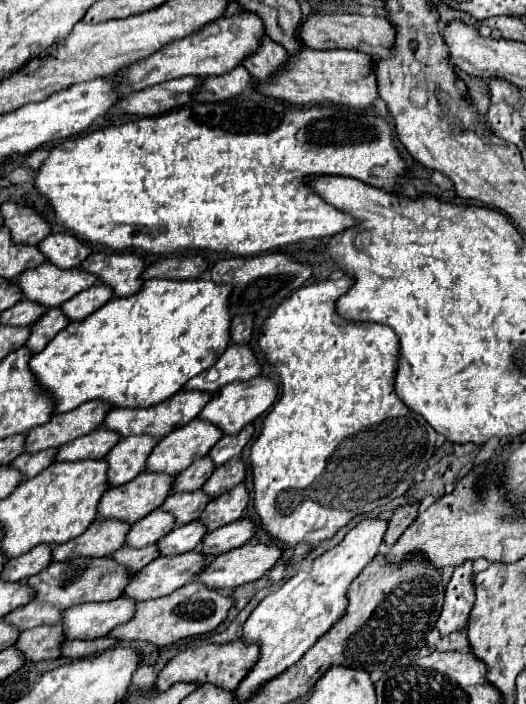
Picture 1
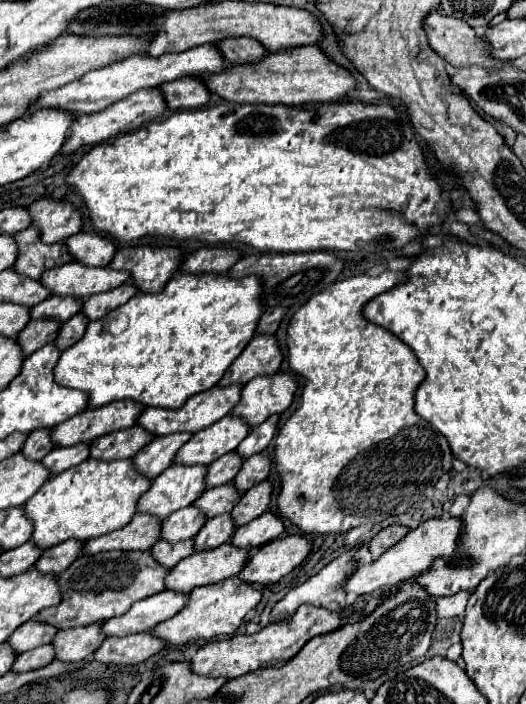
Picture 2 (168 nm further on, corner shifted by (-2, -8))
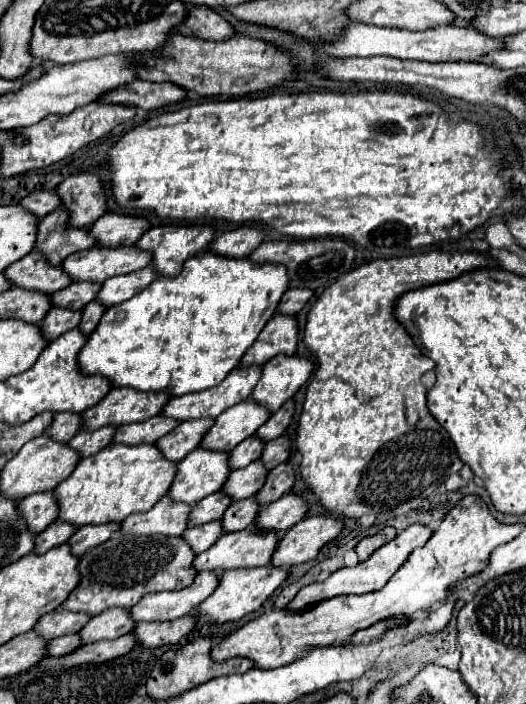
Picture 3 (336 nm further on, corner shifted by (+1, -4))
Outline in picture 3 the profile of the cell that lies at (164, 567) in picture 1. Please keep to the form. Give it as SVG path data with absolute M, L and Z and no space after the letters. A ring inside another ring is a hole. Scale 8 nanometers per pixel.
M249 525L247 529L221 535L213 547L199 553L193 561L193 569L201 571L225 571L229 567L257 567L257 565L223 565L223 563L259 563L267 565L279 537L273 531L257 529Z

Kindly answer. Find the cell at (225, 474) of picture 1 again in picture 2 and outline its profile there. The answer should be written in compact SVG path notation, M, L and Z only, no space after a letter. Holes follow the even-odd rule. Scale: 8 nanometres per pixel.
M262 453L252 455L252 457L248 457L248 459L244 461L244 467L242 467L240 473L236 475L234 483L236 483L236 487L240 487L240 491L244 493L244 491L248 491L250 487L254 487L256 483L262 483L262 481L268 477L270 469L272 469L272 459L270 459L268 455L262 455Z

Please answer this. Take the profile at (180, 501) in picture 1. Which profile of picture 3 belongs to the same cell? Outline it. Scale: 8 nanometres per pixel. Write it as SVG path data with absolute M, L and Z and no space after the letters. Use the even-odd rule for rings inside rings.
M253 461L249 467L231 471L231 475L225 481L221 491L225 491L225 495L229 495L229 499L233 499L233 501L253 497L265 483L265 477L267 477L267 469L263 467L263 463Z

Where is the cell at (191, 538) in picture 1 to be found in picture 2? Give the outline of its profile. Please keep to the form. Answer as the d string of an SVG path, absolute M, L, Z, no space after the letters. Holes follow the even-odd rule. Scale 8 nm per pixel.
M222 513L222 515L208 519L208 523L196 535L196 551L214 549L214 547L222 545L224 541L228 541L232 537L234 531L236 531L234 519L228 513Z

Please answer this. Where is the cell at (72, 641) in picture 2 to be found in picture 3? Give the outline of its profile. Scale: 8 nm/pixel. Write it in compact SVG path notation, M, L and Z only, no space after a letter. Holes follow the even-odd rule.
M107 609L97 617L91 617L89 623L79 631L81 643L95 643L101 639L117 639L133 629L133 621L127 619L129 611L123 609Z

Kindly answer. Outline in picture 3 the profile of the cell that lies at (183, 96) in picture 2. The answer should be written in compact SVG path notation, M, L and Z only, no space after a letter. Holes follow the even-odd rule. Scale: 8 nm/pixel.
M135 79L123 87L117 87L109 91L101 101L103 103L123 103L133 105L145 111L153 111L171 103L179 103L187 97L187 91L183 87L177 87L173 83L153 83L153 81L141 81Z

